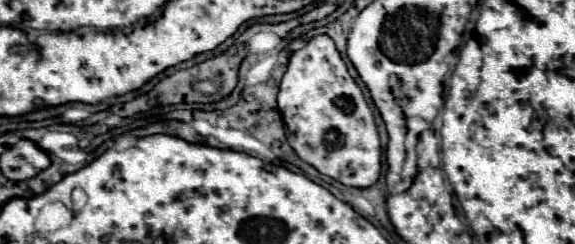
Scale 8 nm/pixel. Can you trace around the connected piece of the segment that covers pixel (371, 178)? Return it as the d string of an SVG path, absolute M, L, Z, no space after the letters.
M326 34L314 36L302 50L296 50L290 56L288 70L280 82L278 110L282 112L282 118L286 122L284 126L286 126L288 144L294 148L294 152L304 162L308 162L320 174L326 174L344 186L370 188L372 184L376 184L376 180L380 176L380 156L382 156L376 122L374 122L370 106L364 100L360 86L350 76L344 60L342 60L340 52L336 50L330 36L326 36Z

